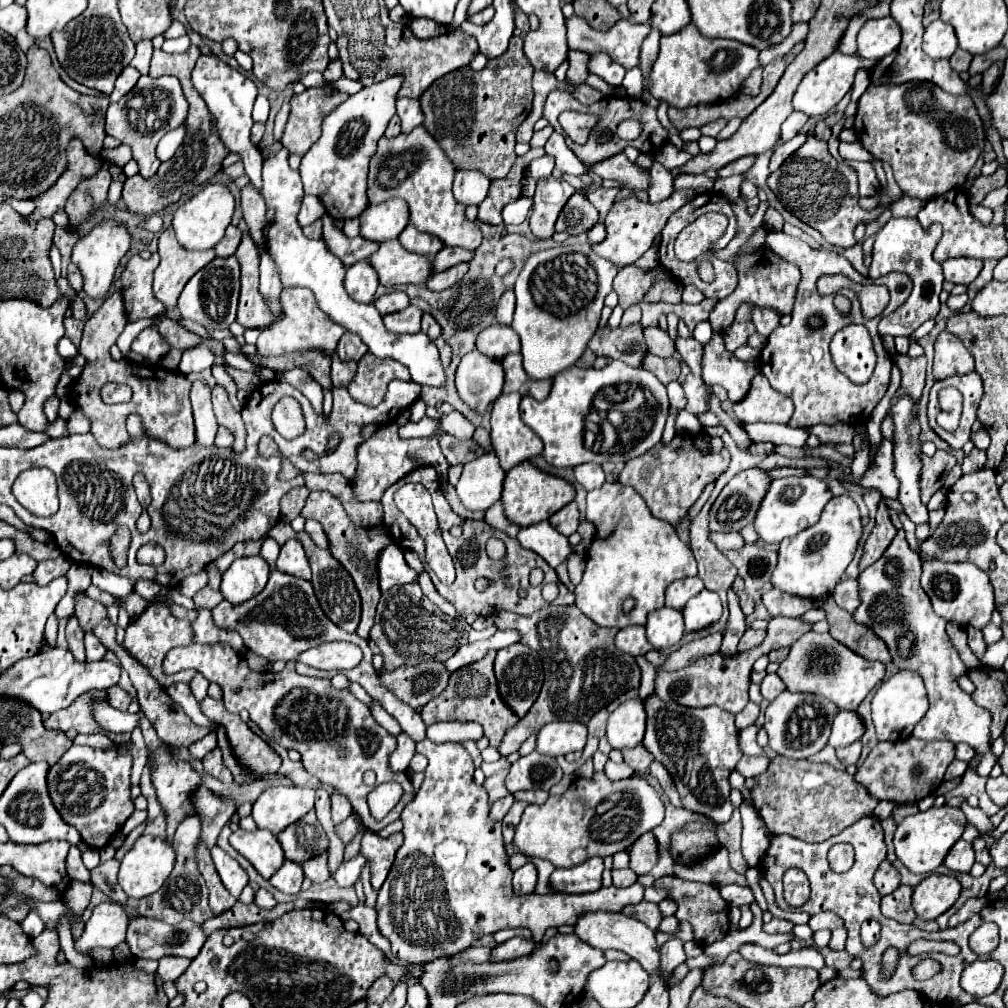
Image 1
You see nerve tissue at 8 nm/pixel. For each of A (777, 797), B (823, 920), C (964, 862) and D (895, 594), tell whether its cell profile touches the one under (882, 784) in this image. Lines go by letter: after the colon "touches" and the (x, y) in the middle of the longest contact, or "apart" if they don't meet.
A: touches (864, 786)
B: apart
C: apart
D: touches (933, 740)

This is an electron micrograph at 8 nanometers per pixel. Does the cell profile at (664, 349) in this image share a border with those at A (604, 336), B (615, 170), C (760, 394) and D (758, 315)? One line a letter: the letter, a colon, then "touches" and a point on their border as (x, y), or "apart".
A: touches (644, 340)
B: apart
C: apart
D: apart

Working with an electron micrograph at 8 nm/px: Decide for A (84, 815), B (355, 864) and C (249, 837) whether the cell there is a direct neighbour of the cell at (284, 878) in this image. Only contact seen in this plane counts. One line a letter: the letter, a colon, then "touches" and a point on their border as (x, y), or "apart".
A: apart
B: apart
C: touches (277, 869)

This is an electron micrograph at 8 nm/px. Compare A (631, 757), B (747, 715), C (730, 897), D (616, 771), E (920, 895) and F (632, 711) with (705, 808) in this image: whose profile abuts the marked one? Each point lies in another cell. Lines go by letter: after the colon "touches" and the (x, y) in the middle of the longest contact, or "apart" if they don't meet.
A: touches (648, 751)
B: touches (734, 723)
C: apart
D: apart
E: apart
F: touches (645, 720)

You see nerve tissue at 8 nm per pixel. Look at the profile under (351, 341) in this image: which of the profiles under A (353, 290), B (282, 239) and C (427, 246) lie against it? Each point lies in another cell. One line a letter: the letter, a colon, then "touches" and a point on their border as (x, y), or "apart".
A: apart
B: touches (360, 337)
C: apart

